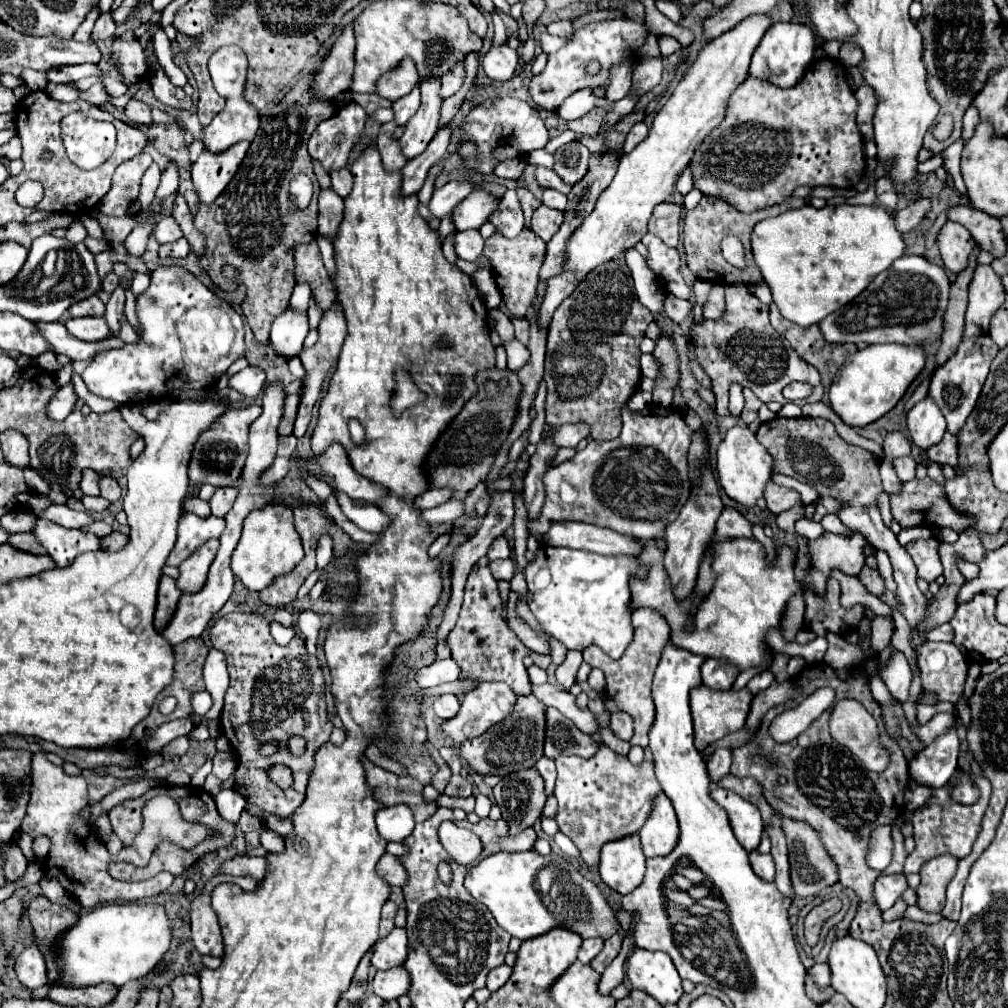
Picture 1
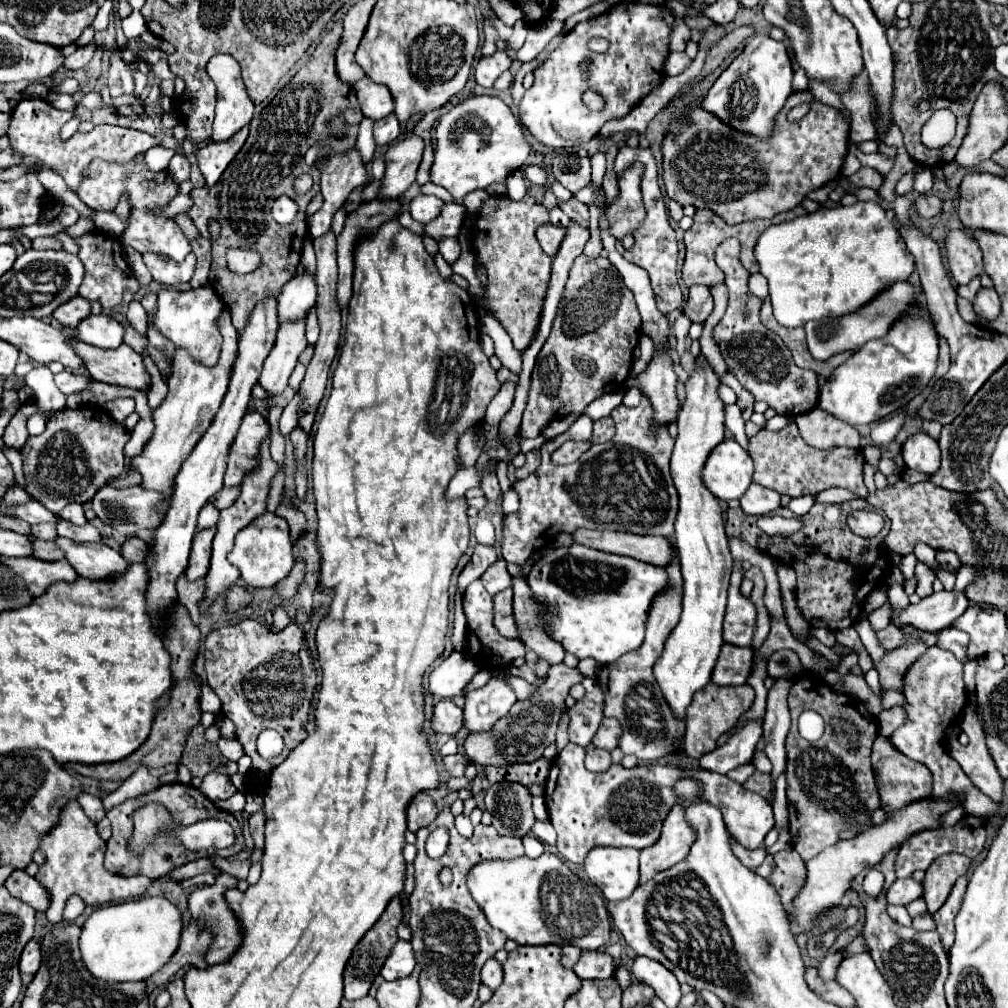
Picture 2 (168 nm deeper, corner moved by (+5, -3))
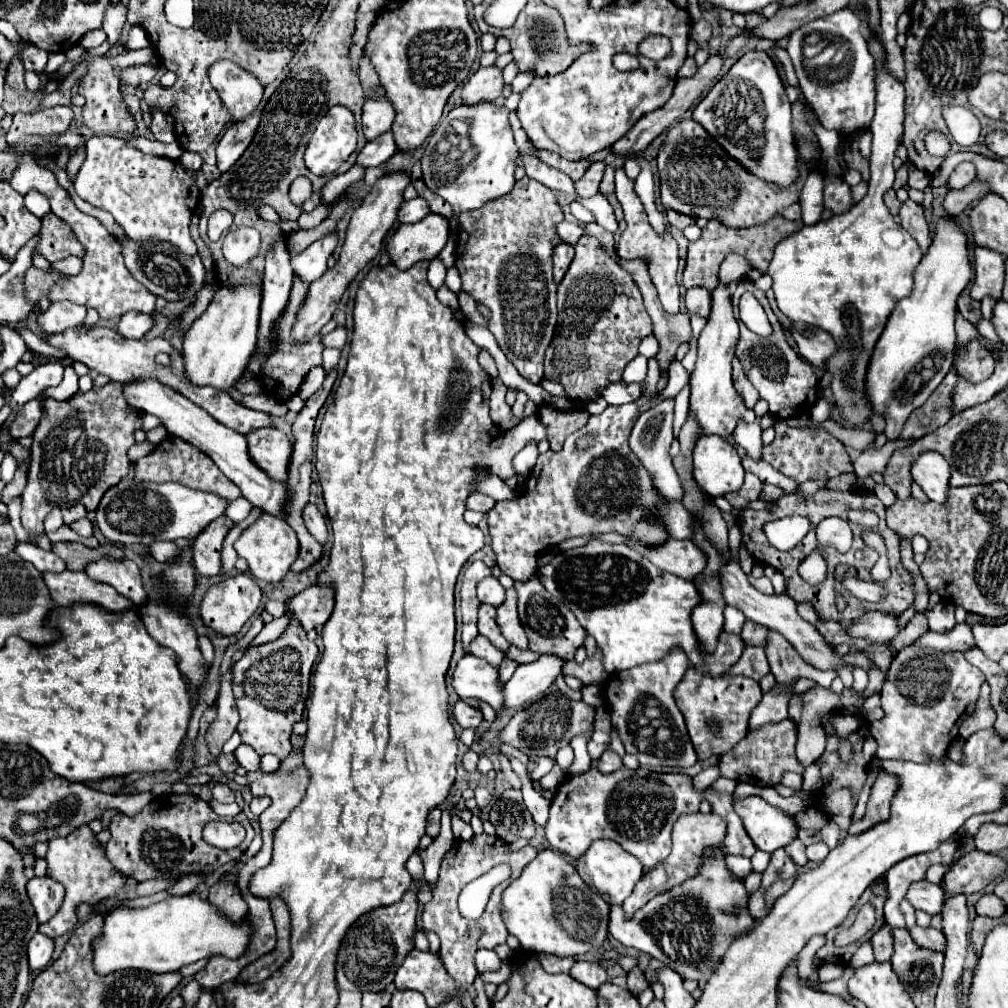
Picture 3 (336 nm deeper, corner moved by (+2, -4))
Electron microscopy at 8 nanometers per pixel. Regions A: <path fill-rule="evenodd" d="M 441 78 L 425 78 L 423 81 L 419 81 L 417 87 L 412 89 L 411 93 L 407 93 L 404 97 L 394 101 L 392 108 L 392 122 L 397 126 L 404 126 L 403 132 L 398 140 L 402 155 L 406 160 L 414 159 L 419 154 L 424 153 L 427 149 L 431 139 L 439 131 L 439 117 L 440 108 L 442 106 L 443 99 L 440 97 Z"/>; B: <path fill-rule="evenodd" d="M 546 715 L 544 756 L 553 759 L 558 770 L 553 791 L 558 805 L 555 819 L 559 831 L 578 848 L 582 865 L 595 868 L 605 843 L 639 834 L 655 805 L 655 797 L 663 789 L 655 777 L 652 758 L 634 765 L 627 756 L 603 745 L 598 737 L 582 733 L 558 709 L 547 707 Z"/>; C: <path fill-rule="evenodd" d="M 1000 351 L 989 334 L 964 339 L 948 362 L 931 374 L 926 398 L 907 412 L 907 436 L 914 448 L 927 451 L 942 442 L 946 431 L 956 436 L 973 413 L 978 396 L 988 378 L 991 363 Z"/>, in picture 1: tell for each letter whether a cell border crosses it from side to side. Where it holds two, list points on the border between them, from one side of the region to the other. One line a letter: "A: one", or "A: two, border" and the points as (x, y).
A: two, border (418, 85), (420, 104), (405, 123), (405, 126)
B: two, border (602, 744), (591, 757), (586, 758), (576, 754), (559, 754), (553, 759)
C: two, border (926, 396), (933, 401), (943, 416), (947, 430)

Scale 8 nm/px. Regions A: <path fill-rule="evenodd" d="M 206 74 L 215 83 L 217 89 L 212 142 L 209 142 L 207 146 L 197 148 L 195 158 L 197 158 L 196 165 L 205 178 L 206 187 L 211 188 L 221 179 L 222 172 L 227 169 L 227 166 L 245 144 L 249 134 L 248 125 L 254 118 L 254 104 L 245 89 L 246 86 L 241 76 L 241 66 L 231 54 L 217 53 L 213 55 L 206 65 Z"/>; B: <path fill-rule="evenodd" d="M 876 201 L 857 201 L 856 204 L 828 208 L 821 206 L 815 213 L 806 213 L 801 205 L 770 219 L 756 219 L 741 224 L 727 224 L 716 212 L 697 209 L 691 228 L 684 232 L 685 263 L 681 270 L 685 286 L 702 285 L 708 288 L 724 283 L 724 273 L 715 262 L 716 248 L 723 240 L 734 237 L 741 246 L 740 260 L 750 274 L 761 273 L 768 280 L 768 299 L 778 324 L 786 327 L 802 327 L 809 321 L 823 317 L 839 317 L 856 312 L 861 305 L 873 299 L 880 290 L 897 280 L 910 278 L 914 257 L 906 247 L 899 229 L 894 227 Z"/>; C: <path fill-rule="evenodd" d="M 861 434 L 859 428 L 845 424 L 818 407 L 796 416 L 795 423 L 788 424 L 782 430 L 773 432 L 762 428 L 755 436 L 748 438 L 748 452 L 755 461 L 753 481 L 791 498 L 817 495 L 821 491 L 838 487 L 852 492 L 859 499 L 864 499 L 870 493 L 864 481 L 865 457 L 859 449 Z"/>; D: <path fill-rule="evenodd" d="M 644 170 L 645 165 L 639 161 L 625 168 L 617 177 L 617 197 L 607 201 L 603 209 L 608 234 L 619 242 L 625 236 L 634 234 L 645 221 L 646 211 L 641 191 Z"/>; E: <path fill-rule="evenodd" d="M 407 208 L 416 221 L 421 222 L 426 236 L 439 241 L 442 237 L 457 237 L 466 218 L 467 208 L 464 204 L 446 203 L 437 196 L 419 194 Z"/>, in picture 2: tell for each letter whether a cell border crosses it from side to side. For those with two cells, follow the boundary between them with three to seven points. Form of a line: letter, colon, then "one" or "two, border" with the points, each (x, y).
A: two, border (247, 126), (243, 126), (223, 141), (212, 142)
B: two, border (806, 214), (773, 223), (758, 236), (753, 254), (760, 272)
C: two, border (796, 423), (800, 435), (811, 445), (819, 448), (848, 446), (858, 449)
D: one
E: two, border (444, 203), (437, 217), (431, 222), (423, 224)

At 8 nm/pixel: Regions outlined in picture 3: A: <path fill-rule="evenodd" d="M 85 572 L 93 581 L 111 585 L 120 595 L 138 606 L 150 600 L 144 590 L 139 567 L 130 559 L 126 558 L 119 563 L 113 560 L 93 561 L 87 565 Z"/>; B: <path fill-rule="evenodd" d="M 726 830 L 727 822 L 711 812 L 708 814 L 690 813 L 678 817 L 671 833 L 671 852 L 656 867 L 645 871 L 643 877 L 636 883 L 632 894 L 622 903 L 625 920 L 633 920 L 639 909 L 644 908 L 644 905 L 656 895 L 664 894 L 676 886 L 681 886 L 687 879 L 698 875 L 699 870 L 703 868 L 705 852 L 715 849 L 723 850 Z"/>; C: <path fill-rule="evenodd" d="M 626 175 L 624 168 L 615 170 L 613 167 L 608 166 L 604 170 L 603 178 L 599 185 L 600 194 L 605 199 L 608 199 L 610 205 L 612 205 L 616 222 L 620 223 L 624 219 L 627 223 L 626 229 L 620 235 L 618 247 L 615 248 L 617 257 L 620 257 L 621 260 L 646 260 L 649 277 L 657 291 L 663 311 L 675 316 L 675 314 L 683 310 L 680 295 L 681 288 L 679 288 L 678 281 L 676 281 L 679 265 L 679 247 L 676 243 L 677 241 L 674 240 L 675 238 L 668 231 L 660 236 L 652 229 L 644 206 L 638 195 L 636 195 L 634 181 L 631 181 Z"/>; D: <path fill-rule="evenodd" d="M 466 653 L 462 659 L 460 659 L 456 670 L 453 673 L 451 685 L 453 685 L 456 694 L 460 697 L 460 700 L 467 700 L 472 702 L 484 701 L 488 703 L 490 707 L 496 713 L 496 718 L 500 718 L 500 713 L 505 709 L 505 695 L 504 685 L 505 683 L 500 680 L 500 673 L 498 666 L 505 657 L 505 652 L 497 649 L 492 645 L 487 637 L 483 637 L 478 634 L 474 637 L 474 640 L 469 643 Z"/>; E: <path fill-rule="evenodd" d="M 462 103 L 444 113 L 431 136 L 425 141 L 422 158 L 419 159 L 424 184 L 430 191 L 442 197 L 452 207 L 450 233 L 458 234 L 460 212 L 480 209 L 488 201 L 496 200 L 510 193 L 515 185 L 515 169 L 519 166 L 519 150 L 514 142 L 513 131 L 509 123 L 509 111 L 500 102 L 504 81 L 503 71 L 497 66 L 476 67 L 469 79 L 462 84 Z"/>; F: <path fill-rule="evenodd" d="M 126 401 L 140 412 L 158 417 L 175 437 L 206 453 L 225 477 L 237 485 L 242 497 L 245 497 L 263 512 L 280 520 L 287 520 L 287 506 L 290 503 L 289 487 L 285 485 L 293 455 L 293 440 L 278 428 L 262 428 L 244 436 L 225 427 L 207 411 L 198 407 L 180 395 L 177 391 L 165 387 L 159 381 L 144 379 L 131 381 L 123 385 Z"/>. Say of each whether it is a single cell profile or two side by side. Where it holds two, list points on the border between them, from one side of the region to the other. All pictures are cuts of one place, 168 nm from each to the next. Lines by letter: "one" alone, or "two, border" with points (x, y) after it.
A: one
B: one
C: two, border (615, 170), (614, 194), (622, 209), (622, 216), (624, 218)
D: two, border (467, 654), (484, 658), (497, 667)
E: two, border (500, 102), (483, 101), (470, 107), (461, 104)
F: two, border (246, 436), (247, 451), (251, 460), (272, 478), (284, 482)

